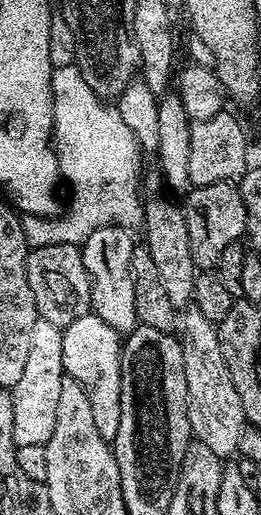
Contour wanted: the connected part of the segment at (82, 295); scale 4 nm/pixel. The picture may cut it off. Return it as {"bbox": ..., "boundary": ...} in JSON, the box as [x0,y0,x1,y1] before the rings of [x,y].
{"bbox":[28,244,92,330],"boundary":[[[51,244],[32,248],[28,253],[28,281],[39,319],[54,322],[54,326],[63,330],[70,322],[89,315],[92,307],[92,280],[84,265],[83,251],[77,245]]]}

